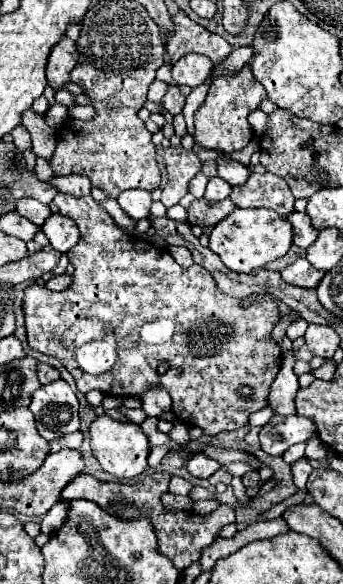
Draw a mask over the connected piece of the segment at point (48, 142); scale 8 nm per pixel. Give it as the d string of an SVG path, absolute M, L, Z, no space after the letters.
M29 108L23 112L22 124L30 132L34 154L50 159L56 147L56 136L55 131L46 124L44 117Z

